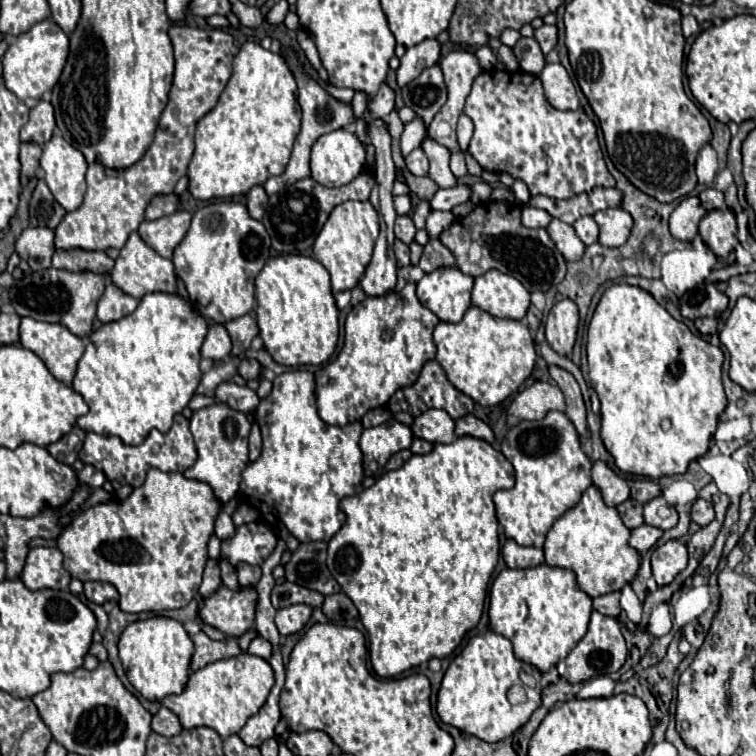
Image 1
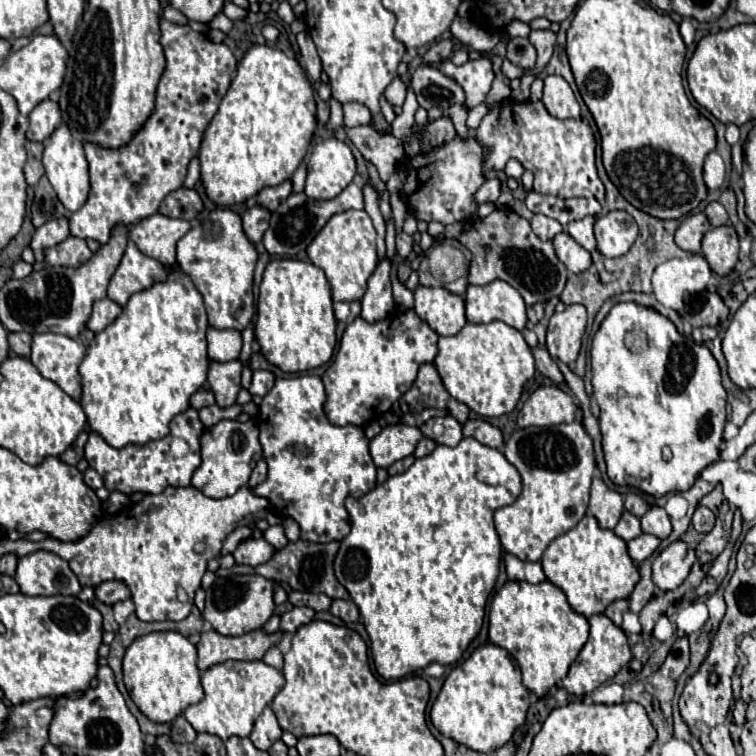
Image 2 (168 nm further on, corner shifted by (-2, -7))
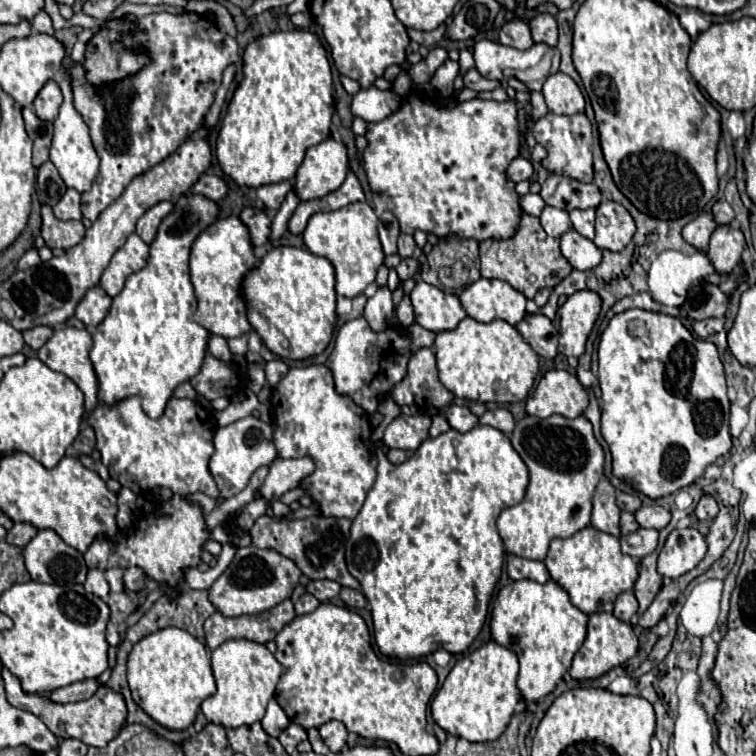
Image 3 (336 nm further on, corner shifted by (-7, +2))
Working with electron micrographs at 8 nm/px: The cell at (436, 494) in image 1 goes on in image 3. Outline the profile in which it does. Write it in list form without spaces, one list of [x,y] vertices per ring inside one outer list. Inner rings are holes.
[[[476,425],[474,429],[470,429],[468,433],[458,433],[454,429],[448,429],[446,433],[434,437],[434,439],[426,439],[416,453],[404,461],[402,465],[392,465],[385,454],[382,452],[383,441],[380,440],[376,444],[376,456],[378,457],[378,477],[376,483],[372,485],[372,489],[366,495],[366,501],[360,509],[360,513],[356,515],[356,519],[352,521],[352,529],[350,529],[350,539],[346,541],[346,563],[348,563],[348,571],[352,573],[354,579],[358,579],[362,593],[366,597],[366,601],[370,603],[370,613],[374,619],[374,641],[380,649],[382,655],[390,657],[390,659],[400,659],[400,661],[410,661],[410,659],[422,659],[428,653],[434,653],[438,649],[446,649],[450,653],[464,653],[470,643],[476,639],[476,635],[480,633],[484,621],[486,621],[486,613],[488,613],[488,603],[492,599],[492,591],[495,591],[496,585],[502,573],[502,563],[504,563],[504,543],[498,535],[496,529],[496,519],[500,515],[502,509],[510,505],[516,505],[522,501],[526,487],[528,487],[528,469],[524,465],[524,461],[520,459],[520,455],[514,451],[510,439],[490,427],[490,425]]]

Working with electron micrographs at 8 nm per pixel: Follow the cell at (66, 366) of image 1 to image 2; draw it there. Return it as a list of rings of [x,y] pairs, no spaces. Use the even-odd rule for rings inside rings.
[[[53,332],[33,336],[31,362],[43,378],[59,384],[73,400],[81,398],[81,378],[77,368],[85,354],[87,348],[69,336]]]

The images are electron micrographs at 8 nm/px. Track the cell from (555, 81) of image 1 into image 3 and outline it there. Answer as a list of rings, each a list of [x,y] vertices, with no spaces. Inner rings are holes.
[[[554,73],[544,81],[542,93],[546,97],[546,105],[552,113],[558,115],[574,115],[584,111],[584,97],[580,87],[566,73]]]

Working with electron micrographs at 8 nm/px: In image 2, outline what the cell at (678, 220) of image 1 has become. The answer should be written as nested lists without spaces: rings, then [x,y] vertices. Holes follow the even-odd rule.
[[[703,212],[683,220],[675,232],[675,244],[687,252],[701,252],[701,238],[711,230],[711,224]]]

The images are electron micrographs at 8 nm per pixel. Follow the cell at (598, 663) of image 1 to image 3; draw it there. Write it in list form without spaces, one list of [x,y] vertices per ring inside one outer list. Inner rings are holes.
[[[592,613],[590,621],[588,621],[586,641],[580,647],[580,651],[574,655],[570,675],[572,675],[572,679],[578,679],[578,681],[596,679],[596,677],[608,673],[610,669],[626,663],[632,655],[636,655],[636,651],[638,651],[638,639],[636,639],[630,623],[616,619],[612,613]]]

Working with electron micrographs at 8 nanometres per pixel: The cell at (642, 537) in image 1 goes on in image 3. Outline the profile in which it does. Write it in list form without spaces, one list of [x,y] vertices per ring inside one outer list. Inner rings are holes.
[[[638,529],[630,535],[620,537],[622,551],[634,559],[642,559],[652,553],[658,545],[658,531],[656,529]]]

